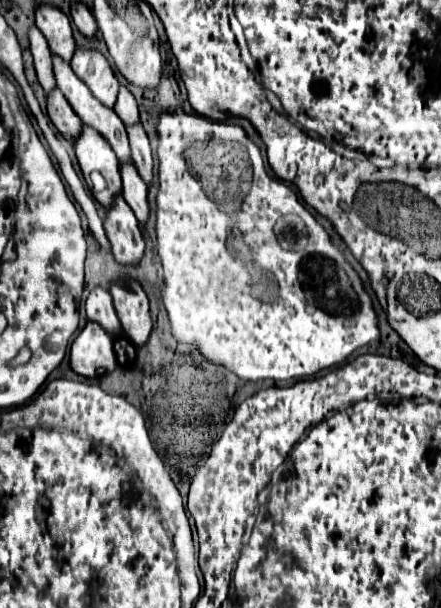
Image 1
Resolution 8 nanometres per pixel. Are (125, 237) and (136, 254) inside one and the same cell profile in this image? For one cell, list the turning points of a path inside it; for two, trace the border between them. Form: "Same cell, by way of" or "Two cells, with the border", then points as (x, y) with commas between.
Same cell, by way of (133, 251)

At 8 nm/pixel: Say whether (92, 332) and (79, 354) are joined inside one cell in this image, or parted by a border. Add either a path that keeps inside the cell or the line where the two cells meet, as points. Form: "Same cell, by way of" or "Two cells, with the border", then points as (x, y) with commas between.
Same cell, by way of (85, 342)

